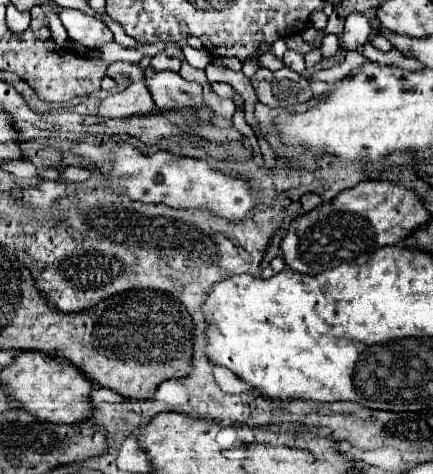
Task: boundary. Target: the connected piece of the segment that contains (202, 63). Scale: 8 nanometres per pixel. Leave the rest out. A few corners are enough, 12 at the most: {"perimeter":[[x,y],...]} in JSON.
{"perimeter":[[185,40],[177,45],[188,63],[205,69],[212,61],[204,47],[193,49]]}

